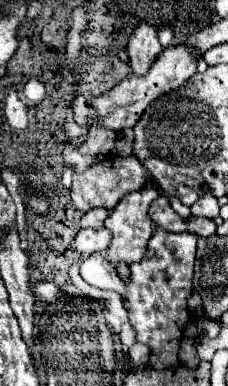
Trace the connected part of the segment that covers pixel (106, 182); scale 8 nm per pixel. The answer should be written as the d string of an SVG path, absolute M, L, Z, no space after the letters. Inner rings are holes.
M131 155L127 159L107 157L105 161L97 161L97 165L91 165L89 169L85 169L85 173L75 173L73 185L71 185L71 199L73 199L75 207L83 213L87 213L89 209L95 209L95 207L113 209L125 193L137 191L145 183L147 183L145 167L137 161L135 155Z

